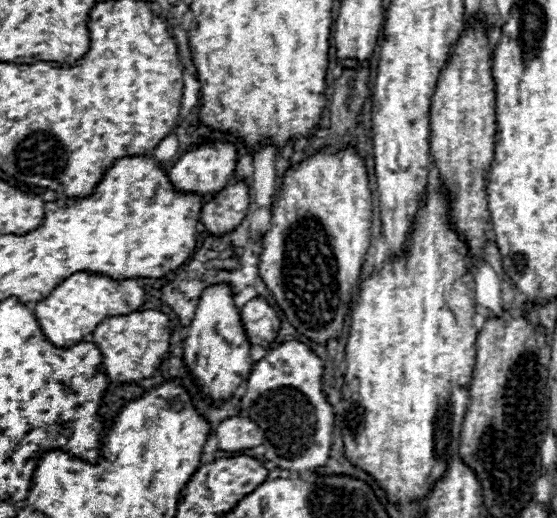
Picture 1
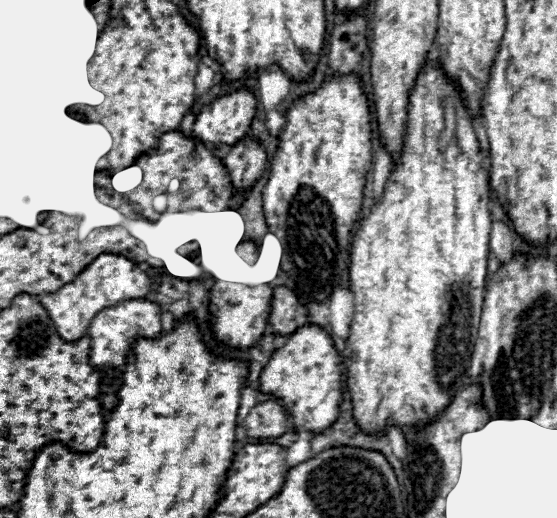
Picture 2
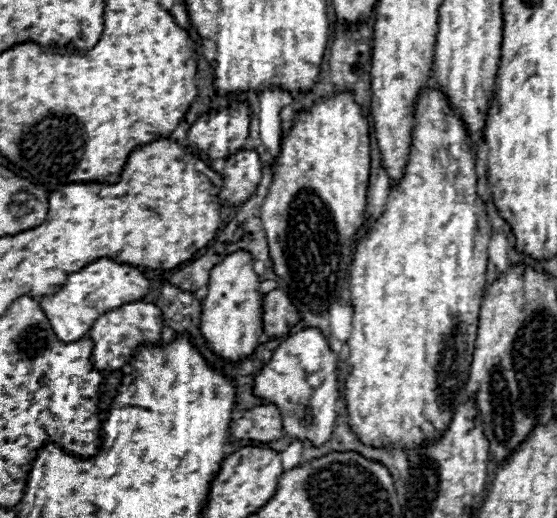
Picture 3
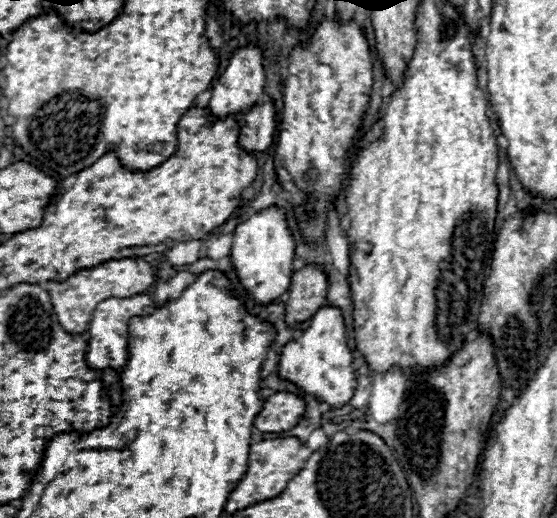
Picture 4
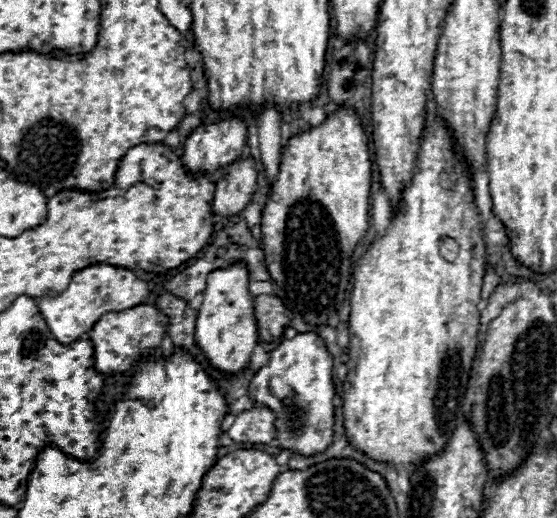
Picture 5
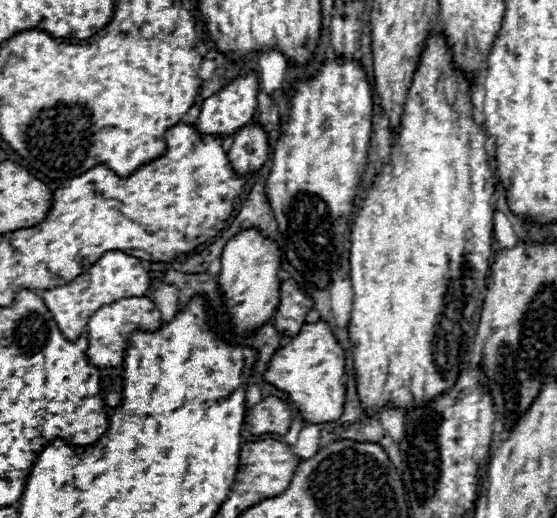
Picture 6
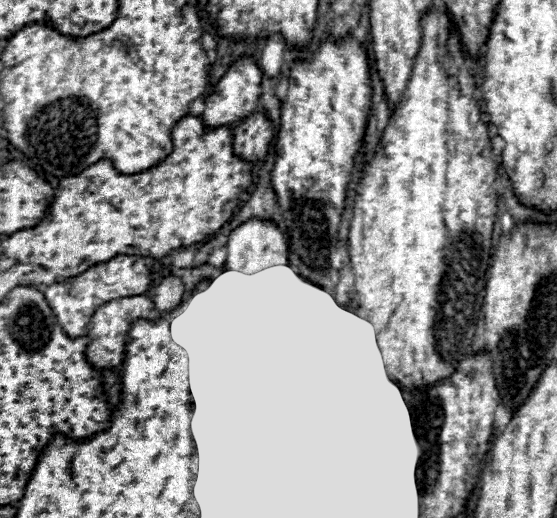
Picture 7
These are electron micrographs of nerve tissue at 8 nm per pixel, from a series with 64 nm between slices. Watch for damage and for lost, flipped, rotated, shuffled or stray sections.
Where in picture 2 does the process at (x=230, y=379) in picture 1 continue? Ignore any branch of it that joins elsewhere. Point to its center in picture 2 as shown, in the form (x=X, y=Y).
(x=241, y=299)

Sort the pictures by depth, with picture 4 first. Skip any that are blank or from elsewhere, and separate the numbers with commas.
4, 7, 6, 2, 3, 5, 1

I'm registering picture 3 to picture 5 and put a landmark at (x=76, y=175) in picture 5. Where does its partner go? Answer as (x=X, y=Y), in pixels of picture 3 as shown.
(x=76, y=175)

